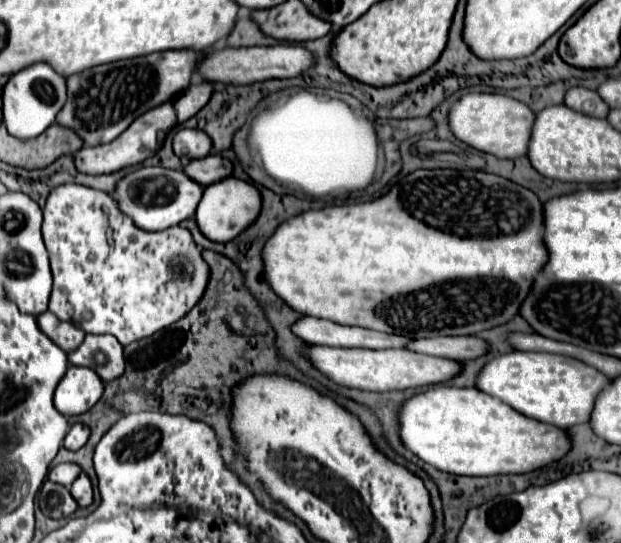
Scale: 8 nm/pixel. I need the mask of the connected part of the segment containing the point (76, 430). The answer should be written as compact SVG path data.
M77 423L77 425L73 425L73 427L69 429L69 433L67 433L67 437L65 437L63 445L65 445L67 449L71 449L71 451L77 451L77 449L81 449L81 447L87 443L89 435L91 435L89 427L87 427L87 425Z

